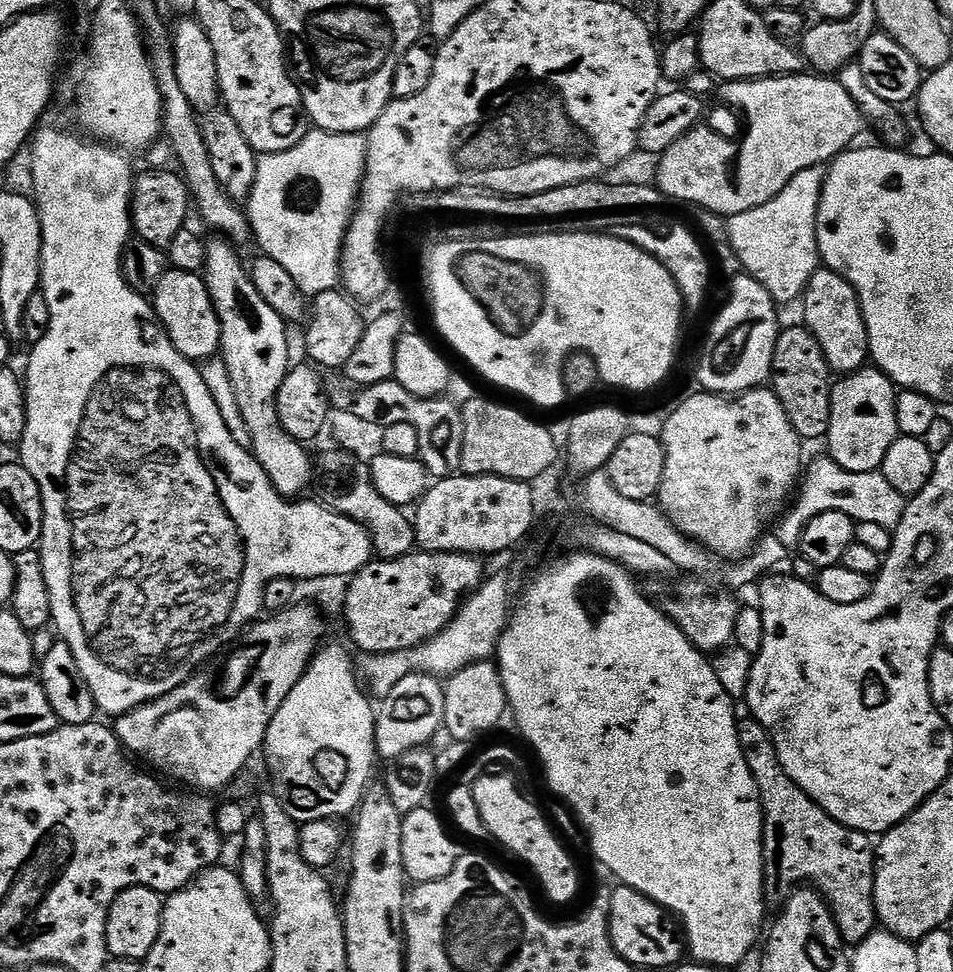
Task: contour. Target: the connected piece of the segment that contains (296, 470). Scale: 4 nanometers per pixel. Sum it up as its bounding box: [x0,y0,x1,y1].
[204,238,314,498]

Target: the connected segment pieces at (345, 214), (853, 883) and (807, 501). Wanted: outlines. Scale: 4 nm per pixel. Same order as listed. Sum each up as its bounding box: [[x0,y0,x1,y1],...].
[[246,128,368,298],[736,720,877,945],[774,454,906,550]]

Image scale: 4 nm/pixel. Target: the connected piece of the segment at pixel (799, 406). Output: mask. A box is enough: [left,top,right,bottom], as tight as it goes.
[770,327,834,441]

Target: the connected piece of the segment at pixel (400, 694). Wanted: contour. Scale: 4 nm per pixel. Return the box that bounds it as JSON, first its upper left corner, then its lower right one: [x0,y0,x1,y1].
[376,672,444,761]

